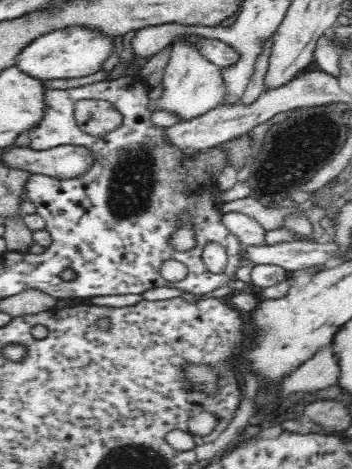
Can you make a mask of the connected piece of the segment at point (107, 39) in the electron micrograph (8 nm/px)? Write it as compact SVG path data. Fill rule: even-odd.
M83 25L63 27L37 37L26 45L20 54L17 67L21 71L42 80L79 79L99 73L103 64L116 53L115 36L100 33Z

